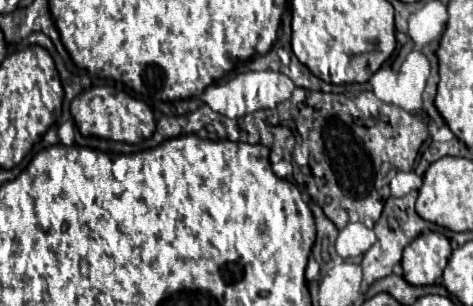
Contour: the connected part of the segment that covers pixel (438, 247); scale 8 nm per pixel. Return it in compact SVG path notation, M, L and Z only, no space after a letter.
M442 233L418 235L403 251L404 279L412 285L432 285L442 275L450 253L450 241Z

